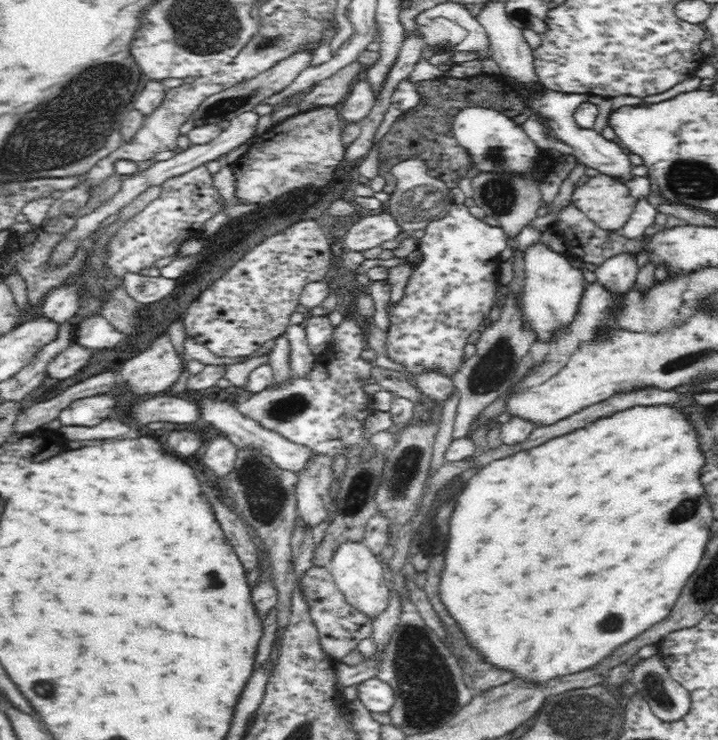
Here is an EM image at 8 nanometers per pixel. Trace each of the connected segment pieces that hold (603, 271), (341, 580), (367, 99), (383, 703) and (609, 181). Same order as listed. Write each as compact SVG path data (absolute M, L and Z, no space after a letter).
M618 252L604 262L596 265L595 274L600 283L608 285L614 291L622 291L628 288L628 282L636 280L638 270L638 258L635 252Z
M348 542L338 548L331 560L328 568L333 584L344 595L346 603L352 607L356 613L366 617L373 622L385 612L389 600L389 586L385 574L384 565L369 548L362 543Z
M370 79L357 80L351 84L351 87L342 104L340 117L344 117L344 122L359 122L374 104L374 87Z
M377 676L358 684L357 690L369 712L390 712L395 704L392 686Z
M600 173L574 190L570 205L598 228L615 231L626 222L634 200L620 178Z

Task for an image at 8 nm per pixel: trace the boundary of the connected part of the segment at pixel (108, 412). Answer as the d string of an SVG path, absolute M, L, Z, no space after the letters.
M106 393L94 398L74 400L57 414L58 422L62 426L94 426L102 419L113 416L116 403L116 400Z

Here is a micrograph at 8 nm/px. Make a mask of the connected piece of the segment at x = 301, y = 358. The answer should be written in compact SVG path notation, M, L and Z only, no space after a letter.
M288 325L282 335L288 341L287 361L290 372L294 375L303 375L312 362L312 352L306 342L305 328L301 325Z

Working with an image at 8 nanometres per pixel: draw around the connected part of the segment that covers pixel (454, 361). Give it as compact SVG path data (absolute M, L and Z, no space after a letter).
M452 203L448 213L440 219L429 221L424 236L419 239L419 250L423 261L417 266L408 280L405 294L396 304L387 308L390 330L387 333L386 347L390 358L405 366L406 370L417 374L424 370L438 370L450 375L462 364L463 348L468 343L466 336L476 330L484 320L489 320L495 312L490 306L494 300L494 282L499 268L500 253L508 249L507 234L494 222L480 220L468 211L468 206Z

